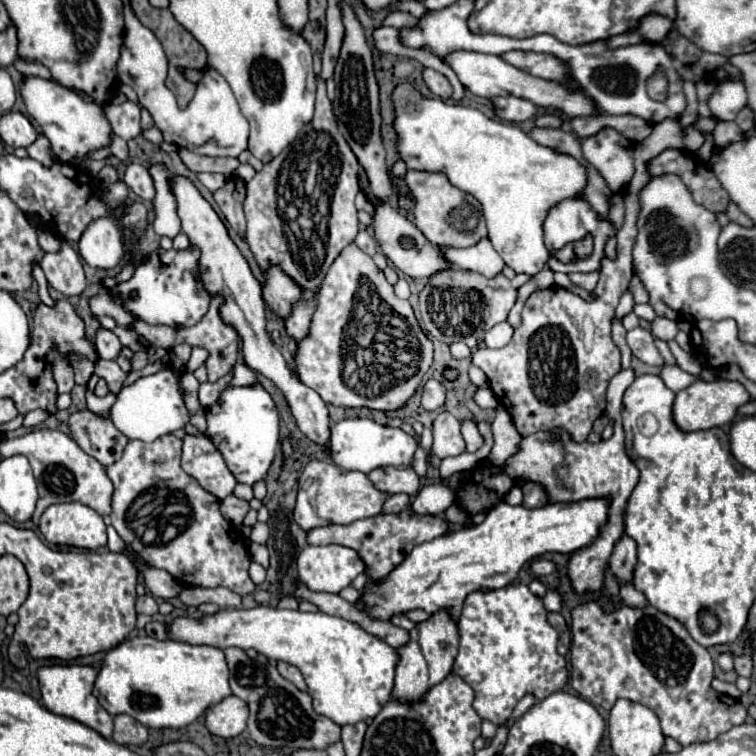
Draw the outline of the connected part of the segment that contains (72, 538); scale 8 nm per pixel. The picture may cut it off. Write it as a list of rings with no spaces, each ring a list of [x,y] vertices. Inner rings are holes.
[[[80,502],[48,506],[38,528],[50,544],[86,550],[106,546],[106,524],[102,516]]]

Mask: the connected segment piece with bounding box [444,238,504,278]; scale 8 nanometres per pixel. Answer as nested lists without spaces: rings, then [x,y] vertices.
[[[484,238],[482,242],[470,246],[470,248],[458,248],[458,250],[444,248],[444,254],[452,266],[478,272],[486,278],[494,278],[504,268],[500,254],[494,250],[494,246],[490,244],[488,238]]]

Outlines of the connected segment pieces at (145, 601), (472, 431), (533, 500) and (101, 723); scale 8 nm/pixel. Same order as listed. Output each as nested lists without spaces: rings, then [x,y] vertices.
[[[144,594],[144,596],[140,596],[138,598],[138,602],[136,602],[136,612],[138,614],[156,614],[158,612],[158,602],[156,602],[156,598],[152,596],[152,594]]]
[[[462,422],[462,436],[464,436],[464,442],[466,442],[466,450],[468,452],[476,452],[480,446],[482,446],[482,436],[478,432],[478,426],[476,422]]]
[[[524,482],[522,484],[522,492],[524,492],[524,504],[526,508],[540,508],[540,506],[546,506],[548,504],[548,492],[546,488],[540,484],[540,482]]]
[[[46,666],[38,670],[40,680],[40,692],[44,706],[60,716],[72,718],[80,724],[86,724],[88,728],[96,730],[106,740],[112,738],[112,716],[98,704],[98,700],[92,694],[92,686],[96,680],[96,668],[94,666]]]

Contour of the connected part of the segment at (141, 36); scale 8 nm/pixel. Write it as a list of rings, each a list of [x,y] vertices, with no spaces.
[[[124,8],[124,20],[126,34],[116,66],[118,78],[122,84],[130,84],[136,90],[138,102],[152,114],[154,124],[164,134],[164,140],[204,156],[238,156],[240,152],[244,152],[248,146],[248,122],[240,112],[230,84],[216,70],[204,70],[204,76],[198,82],[196,94],[190,100],[190,104],[184,110],[178,108],[174,94],[164,84],[168,60],[162,44],[158,42],[152,30],[138,22],[132,10]]]

